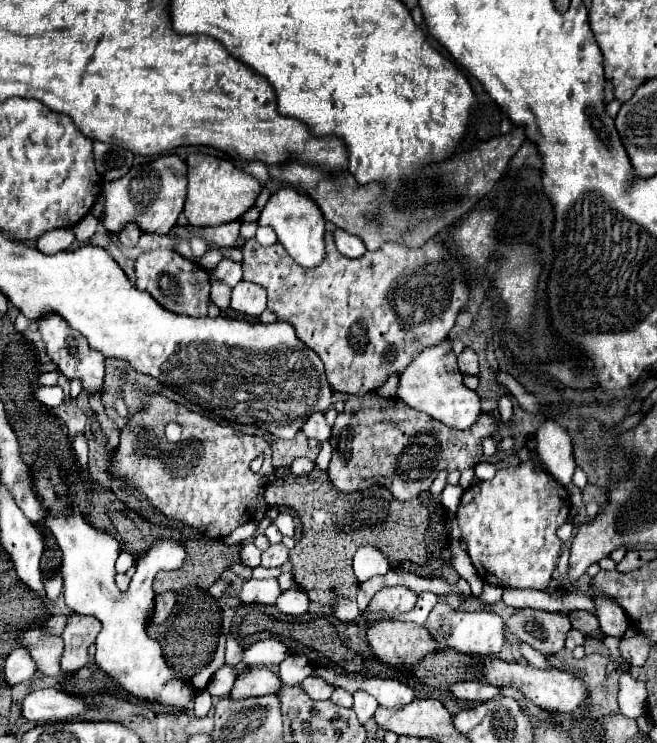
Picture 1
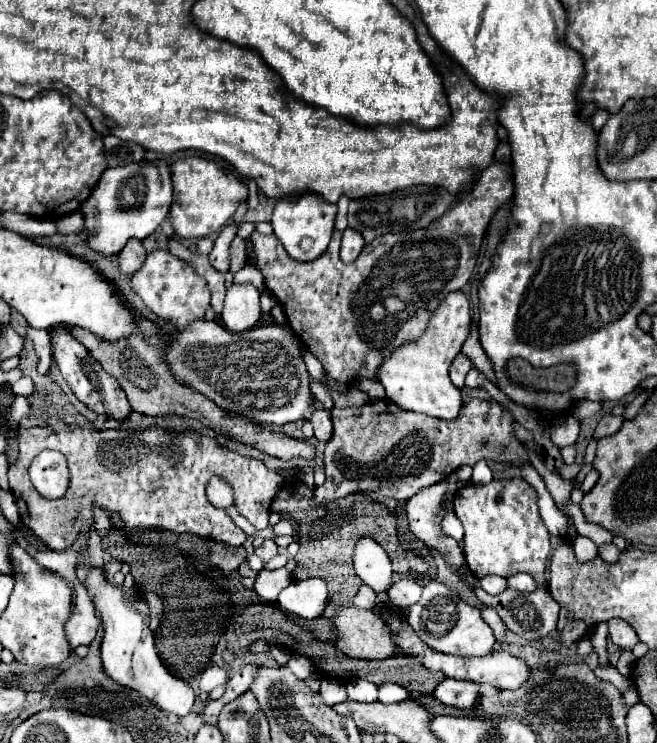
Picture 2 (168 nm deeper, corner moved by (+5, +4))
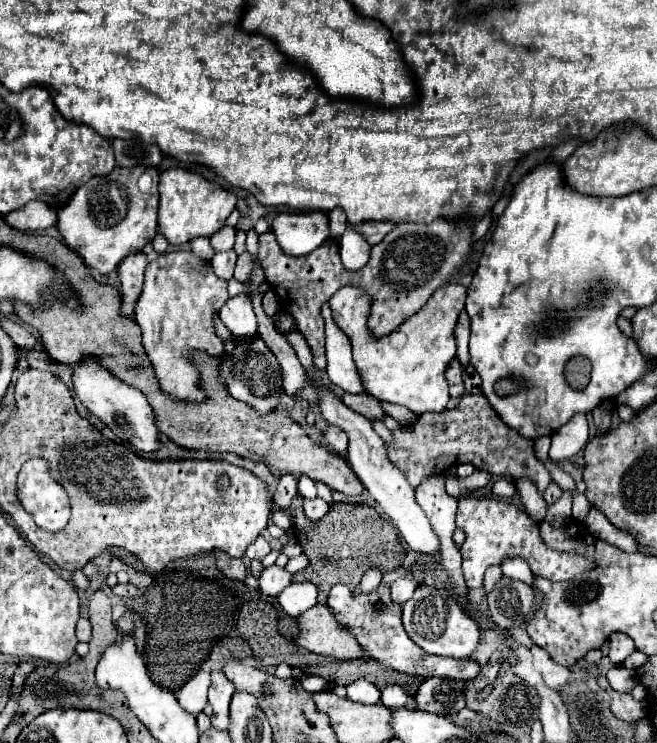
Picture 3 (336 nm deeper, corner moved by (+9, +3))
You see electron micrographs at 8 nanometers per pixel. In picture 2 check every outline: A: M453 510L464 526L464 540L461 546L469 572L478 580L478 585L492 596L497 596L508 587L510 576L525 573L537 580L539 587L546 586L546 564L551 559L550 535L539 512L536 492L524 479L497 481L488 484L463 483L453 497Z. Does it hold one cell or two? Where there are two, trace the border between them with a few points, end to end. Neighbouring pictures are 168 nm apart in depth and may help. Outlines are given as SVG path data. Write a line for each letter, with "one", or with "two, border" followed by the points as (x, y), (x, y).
A: two, border (506, 579), (498, 575), (488, 574), (479, 581)

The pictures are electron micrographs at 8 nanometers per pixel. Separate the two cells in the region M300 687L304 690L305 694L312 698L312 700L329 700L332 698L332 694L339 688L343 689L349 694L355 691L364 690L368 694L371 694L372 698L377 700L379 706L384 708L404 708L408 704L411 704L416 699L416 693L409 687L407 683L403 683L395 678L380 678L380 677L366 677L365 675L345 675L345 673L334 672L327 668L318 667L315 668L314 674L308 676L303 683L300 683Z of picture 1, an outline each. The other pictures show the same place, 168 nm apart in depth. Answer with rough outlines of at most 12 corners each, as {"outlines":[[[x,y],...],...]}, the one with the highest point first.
{"outlines":[[[323,667],[314,674],[352,695],[364,690],[384,708],[416,699],[395,678],[345,675]],[[315,674],[300,687],[312,700],[329,700],[339,689]]]}

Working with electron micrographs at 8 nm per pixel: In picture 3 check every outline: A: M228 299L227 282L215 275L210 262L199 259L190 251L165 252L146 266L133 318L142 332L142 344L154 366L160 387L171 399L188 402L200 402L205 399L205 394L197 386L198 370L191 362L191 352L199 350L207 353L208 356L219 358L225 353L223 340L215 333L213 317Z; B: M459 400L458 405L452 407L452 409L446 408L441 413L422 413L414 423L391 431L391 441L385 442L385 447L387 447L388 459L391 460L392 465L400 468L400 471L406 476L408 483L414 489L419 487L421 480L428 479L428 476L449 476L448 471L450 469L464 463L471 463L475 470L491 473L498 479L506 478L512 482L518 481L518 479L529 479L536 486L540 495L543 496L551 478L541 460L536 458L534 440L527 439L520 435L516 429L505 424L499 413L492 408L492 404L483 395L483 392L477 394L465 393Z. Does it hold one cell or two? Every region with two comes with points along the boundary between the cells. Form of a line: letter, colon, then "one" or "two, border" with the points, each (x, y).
A: one
B: one

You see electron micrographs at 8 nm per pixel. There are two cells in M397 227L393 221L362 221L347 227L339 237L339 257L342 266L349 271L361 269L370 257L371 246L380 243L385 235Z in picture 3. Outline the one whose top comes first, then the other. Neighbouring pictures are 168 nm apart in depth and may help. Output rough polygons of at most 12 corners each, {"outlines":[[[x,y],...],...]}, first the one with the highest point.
{"outlines":[[[368,220],[352,227],[370,246],[397,227],[393,221]],[[353,227],[339,237],[339,257],[349,271],[361,269],[371,246]]]}

